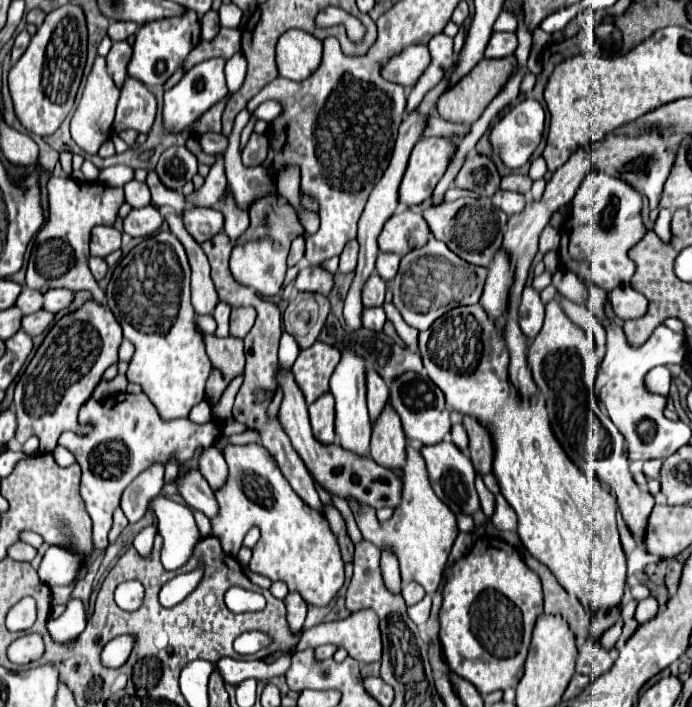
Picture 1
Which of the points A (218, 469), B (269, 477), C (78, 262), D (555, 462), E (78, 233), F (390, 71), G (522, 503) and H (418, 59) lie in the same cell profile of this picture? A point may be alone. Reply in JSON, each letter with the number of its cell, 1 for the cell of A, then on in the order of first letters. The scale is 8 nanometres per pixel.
{"A":1,"B":2,"C":3,"D":4,"E":3,"F":5,"G":4,"H":5}

